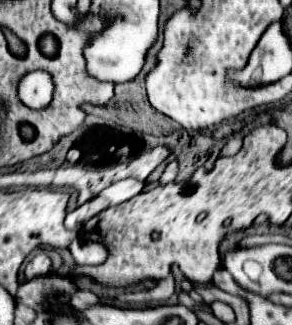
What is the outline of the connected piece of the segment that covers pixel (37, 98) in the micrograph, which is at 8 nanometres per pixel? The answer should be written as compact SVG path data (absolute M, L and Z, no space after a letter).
M33 70L27 72L19 82L17 82L17 94L19 100L29 106L31 110L41 110L49 106L53 100L53 80L45 70Z

